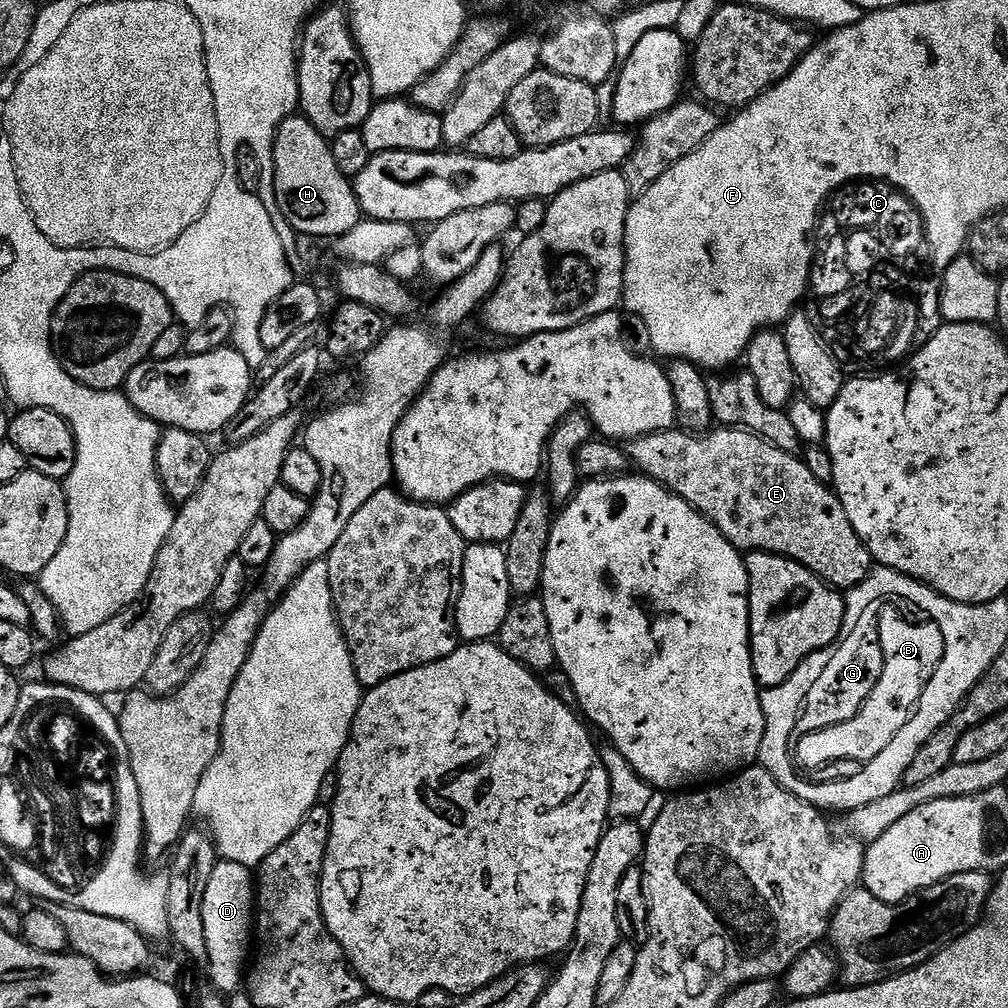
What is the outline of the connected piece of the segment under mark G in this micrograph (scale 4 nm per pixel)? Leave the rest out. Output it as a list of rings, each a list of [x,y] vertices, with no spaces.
[[[885,596],[873,600],[864,613],[861,613],[857,621],[850,626],[835,645],[830,666],[822,670],[822,678],[814,682],[807,695],[804,707],[801,709],[796,726],[792,730],[792,740],[802,739],[806,734],[820,732],[830,725],[840,725],[855,716],[866,698],[878,686],[878,678],[882,678],[882,666],[884,655],[882,654],[882,642],[880,641],[880,612],[889,603]]]

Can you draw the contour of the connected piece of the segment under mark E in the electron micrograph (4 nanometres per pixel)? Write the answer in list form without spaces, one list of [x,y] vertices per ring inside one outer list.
[[[723,426],[713,427],[707,434],[651,432],[631,441],[630,460],[649,480],[663,484],[701,512],[741,553],[773,552],[775,556],[788,556],[837,590],[858,586],[874,567],[868,547],[858,538],[854,526],[850,526],[850,518],[846,518],[846,510],[835,491],[814,478],[799,455],[786,453],[753,432]]]

